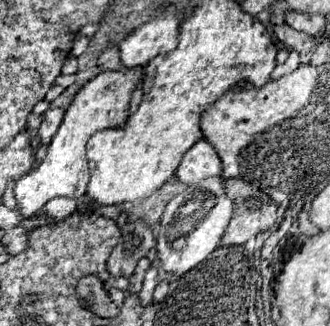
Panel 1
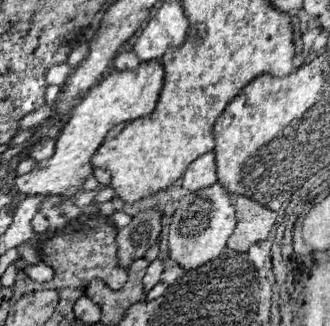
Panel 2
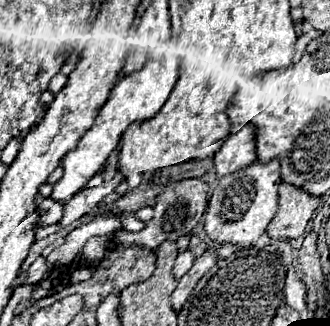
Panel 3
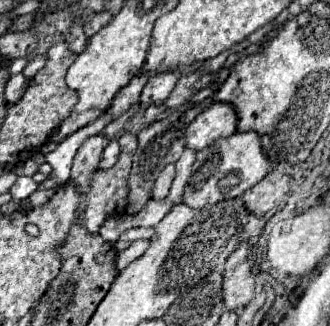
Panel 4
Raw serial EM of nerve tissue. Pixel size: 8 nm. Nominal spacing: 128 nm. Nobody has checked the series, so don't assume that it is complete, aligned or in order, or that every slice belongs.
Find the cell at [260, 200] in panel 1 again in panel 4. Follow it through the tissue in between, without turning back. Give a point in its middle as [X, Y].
[269, 195]

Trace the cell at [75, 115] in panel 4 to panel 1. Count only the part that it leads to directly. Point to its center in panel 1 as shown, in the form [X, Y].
[105, 103]

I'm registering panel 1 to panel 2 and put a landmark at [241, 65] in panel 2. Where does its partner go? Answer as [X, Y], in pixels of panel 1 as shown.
[234, 53]

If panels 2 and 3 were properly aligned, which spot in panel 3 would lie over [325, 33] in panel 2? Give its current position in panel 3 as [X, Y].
[324, 31]

